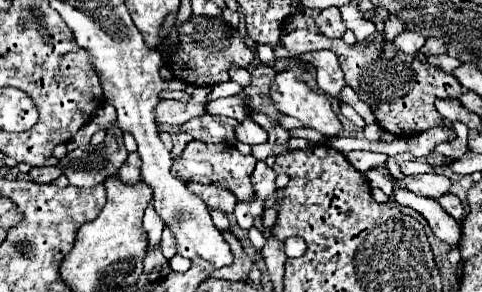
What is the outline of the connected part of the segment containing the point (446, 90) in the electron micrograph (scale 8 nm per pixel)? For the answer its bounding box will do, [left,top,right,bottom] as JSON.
[275,29,463,137]

